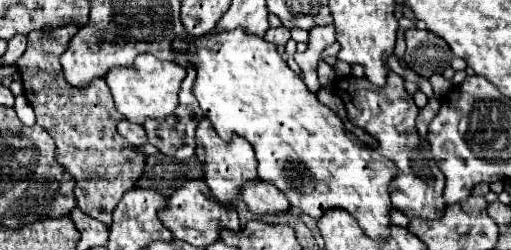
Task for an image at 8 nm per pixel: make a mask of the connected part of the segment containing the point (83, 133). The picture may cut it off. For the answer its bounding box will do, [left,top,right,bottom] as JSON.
[17,25,145,225]

